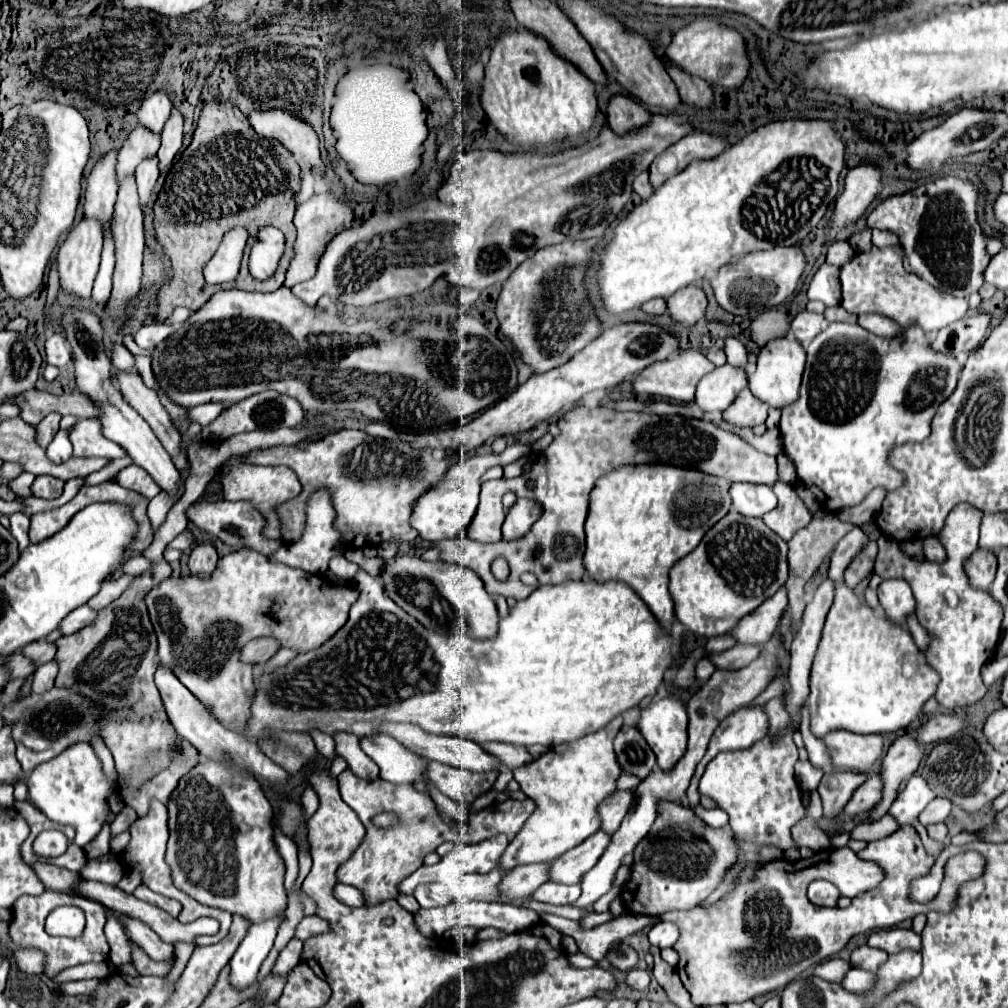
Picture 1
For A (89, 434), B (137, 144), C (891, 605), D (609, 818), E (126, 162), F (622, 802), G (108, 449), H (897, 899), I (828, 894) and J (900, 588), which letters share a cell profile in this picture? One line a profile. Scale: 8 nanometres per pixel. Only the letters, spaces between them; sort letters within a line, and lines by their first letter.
A G
B E
C J
D F
H
I

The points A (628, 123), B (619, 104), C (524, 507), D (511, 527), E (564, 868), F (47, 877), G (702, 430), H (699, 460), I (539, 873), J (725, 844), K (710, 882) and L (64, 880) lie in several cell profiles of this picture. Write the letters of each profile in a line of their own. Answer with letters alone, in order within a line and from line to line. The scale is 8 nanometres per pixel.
A B
C D
E
F L
G H
I
J K

